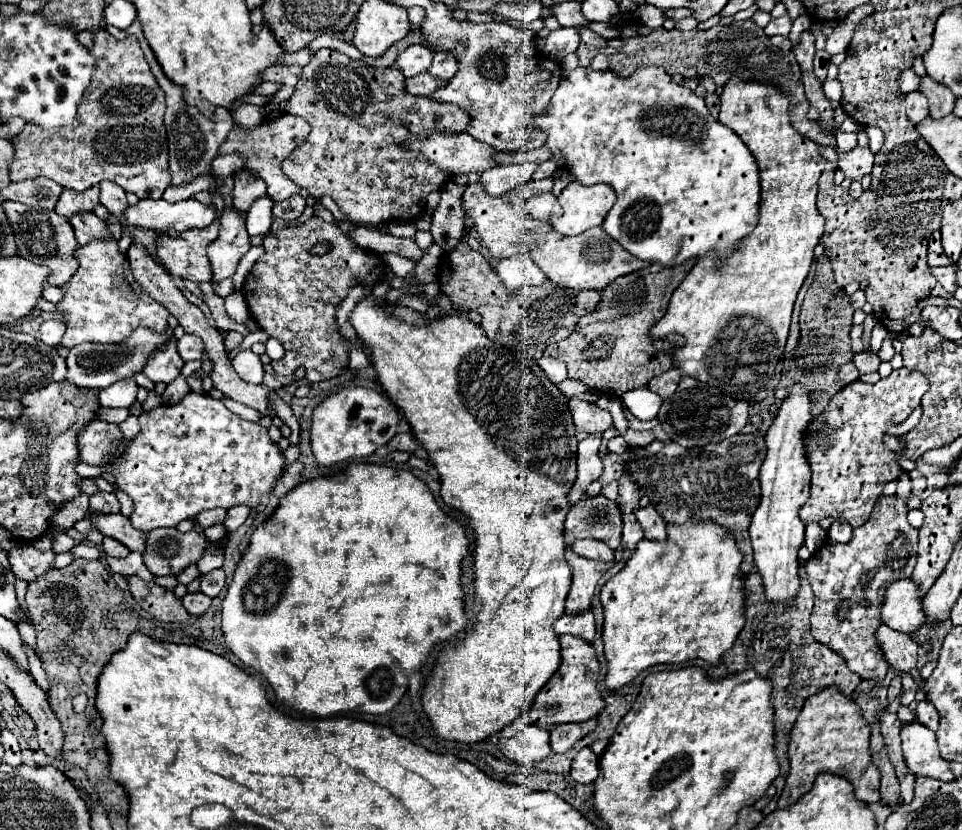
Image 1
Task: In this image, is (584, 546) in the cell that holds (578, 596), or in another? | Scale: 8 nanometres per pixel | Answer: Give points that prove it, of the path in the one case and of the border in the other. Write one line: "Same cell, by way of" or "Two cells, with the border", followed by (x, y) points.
Two cells, with the border (569, 545), (573, 549), (573, 552), (576, 552), (579, 556), (583, 556), (583, 558), (600, 560), (605, 562), (611, 561), (614, 558), (614, 551)

